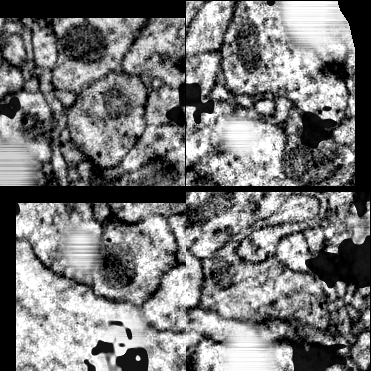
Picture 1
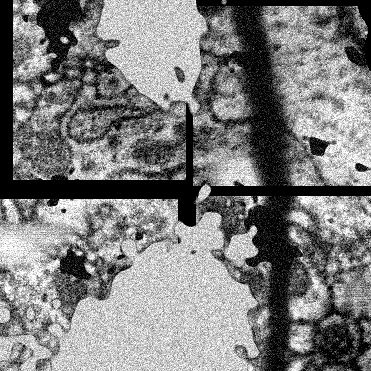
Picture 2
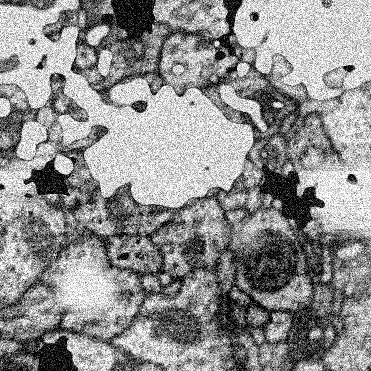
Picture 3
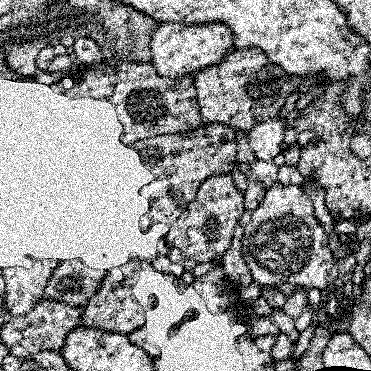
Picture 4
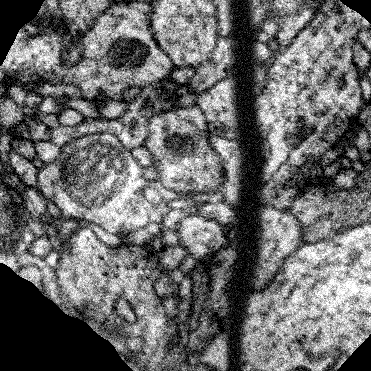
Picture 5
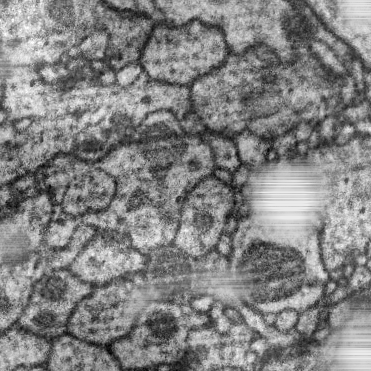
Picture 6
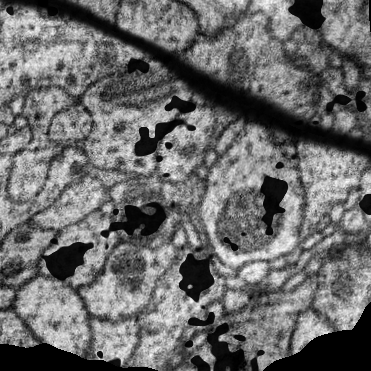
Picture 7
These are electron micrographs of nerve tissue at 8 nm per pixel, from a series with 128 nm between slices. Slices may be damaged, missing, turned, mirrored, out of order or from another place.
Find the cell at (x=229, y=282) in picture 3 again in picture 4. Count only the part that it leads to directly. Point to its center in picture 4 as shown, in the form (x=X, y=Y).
(x=235, y=269)

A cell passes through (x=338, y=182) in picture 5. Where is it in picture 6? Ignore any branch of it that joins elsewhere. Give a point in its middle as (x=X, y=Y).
(x=93, y=48)

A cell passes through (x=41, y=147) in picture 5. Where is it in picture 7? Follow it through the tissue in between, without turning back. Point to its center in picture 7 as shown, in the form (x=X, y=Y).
(x=253, y=273)

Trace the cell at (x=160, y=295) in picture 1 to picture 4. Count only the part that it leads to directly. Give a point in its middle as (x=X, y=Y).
(x=177, y=50)

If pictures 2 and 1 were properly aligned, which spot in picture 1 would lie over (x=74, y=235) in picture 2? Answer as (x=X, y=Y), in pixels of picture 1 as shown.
(x=264, y=118)

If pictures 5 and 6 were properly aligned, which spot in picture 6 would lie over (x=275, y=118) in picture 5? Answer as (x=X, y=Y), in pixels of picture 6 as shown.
(x=91, y=144)

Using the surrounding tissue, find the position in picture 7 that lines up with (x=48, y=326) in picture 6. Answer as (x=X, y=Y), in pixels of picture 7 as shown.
(x=27, y=271)

